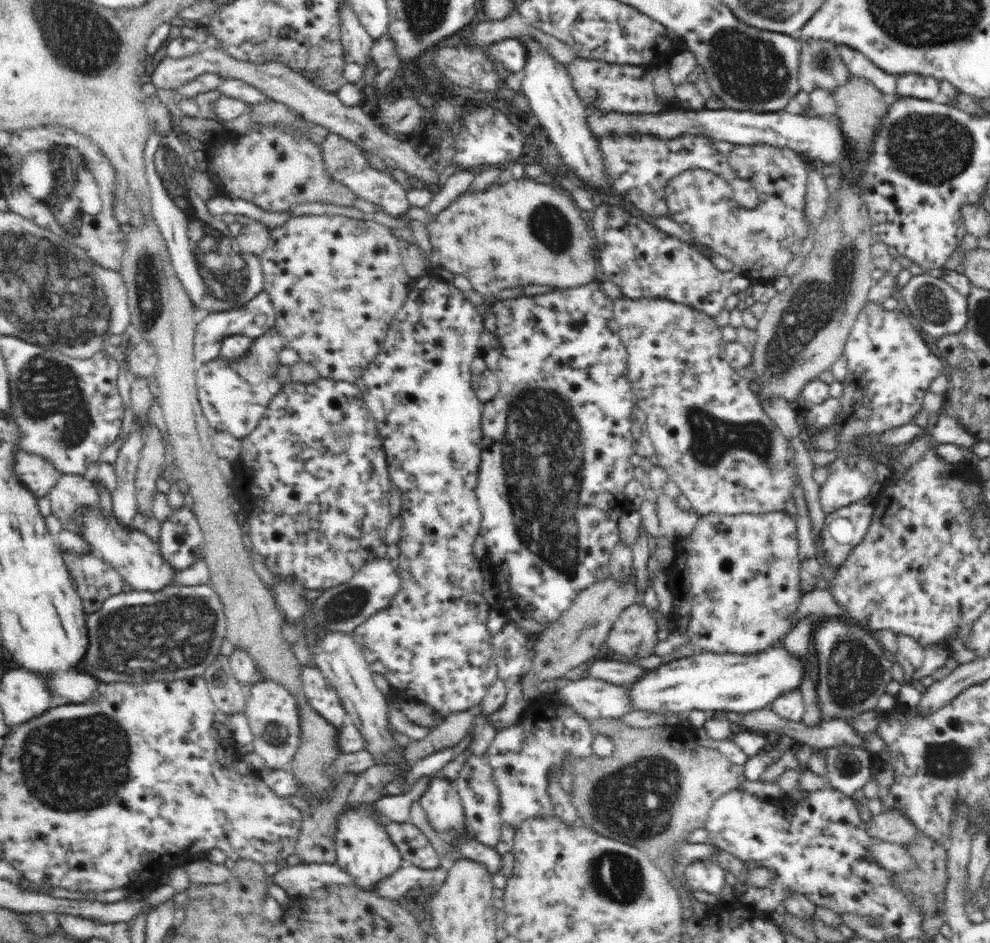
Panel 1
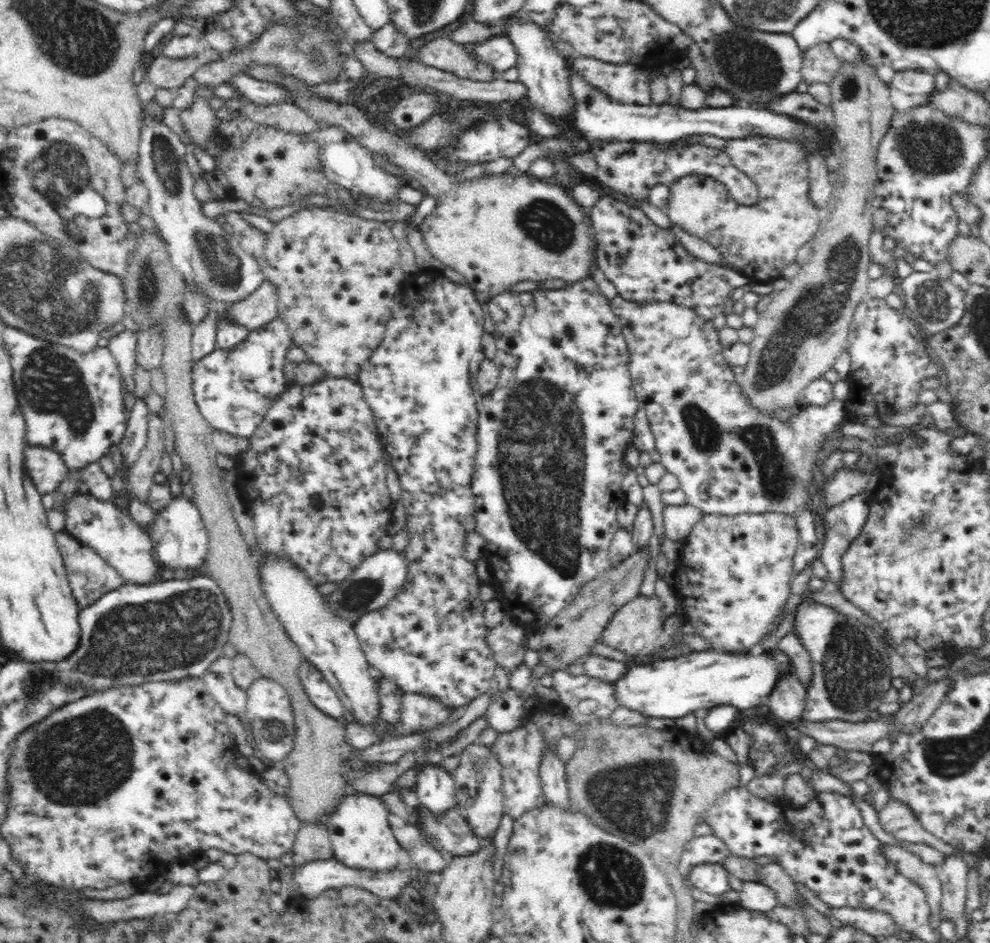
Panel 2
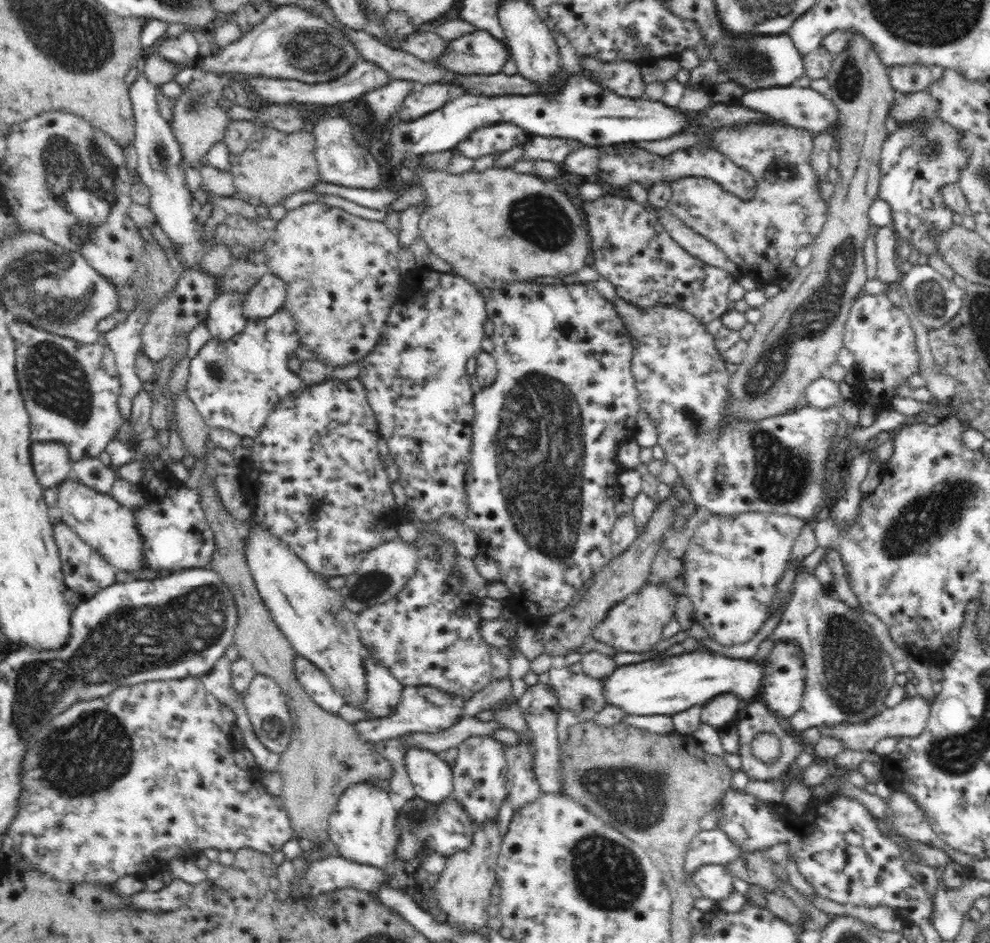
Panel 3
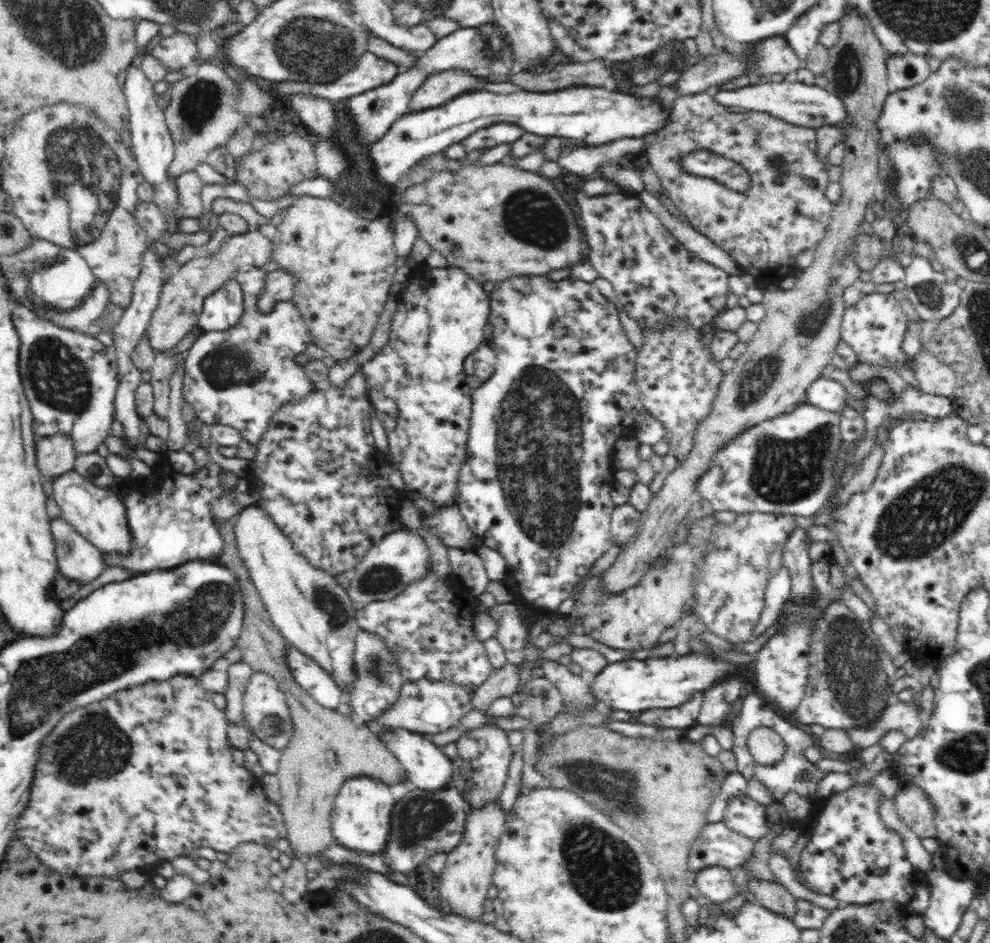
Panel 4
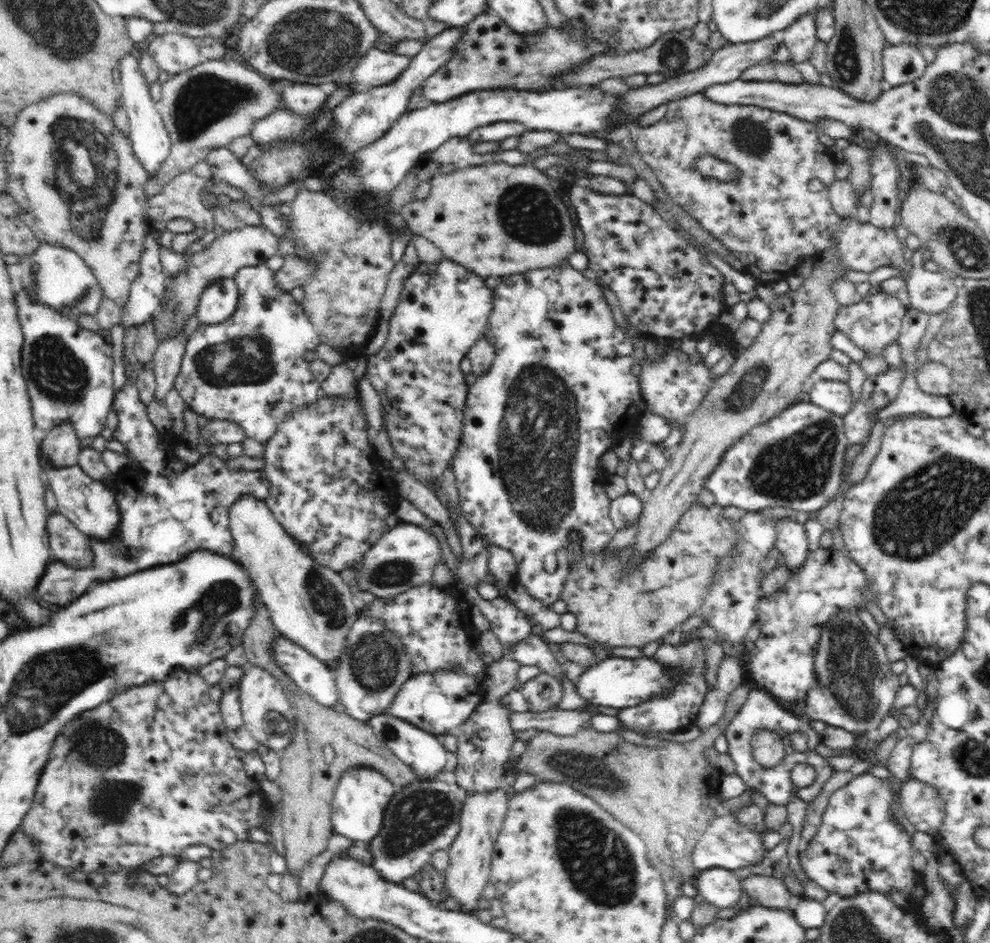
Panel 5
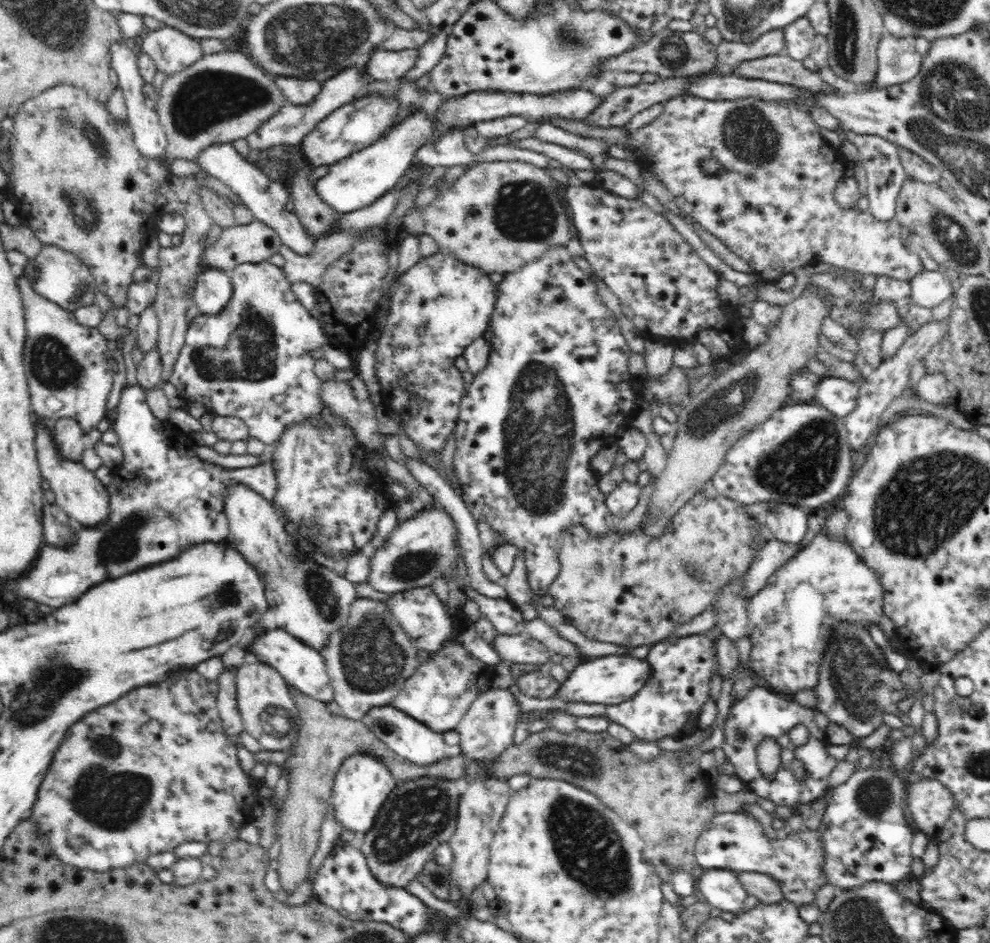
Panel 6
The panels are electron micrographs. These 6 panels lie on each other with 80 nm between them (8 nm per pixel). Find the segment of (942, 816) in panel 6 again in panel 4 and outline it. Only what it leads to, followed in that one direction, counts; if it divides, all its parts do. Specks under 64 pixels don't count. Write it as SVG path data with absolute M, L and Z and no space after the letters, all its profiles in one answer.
M901 785L893 798L895 809L904 824L914 831L916 836L936 838L935 810L926 793L916 785Z

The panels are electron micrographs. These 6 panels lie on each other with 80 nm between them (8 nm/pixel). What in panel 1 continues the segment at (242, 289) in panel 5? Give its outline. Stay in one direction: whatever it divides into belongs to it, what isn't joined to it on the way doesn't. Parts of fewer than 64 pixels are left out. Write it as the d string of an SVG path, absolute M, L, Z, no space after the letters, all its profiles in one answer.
M272 326L266 334L252 339L250 348L242 358L232 360L221 355L210 362L199 363L196 372L198 400L213 429L243 439L258 426L270 400L282 388L272 372L280 365L278 352L286 347L287 340Z

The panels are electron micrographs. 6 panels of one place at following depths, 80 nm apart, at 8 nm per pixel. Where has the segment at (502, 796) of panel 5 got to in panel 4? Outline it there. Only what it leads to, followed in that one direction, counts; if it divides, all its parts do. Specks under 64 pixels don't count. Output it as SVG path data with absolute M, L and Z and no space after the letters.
M499 800L488 802L484 808L470 808L470 812L466 814L462 840L454 850L448 852L439 880L439 896L442 905L450 906L452 914L470 920L480 920L484 914L486 892L493 885L492 878L496 868L495 849L505 830L506 817Z

